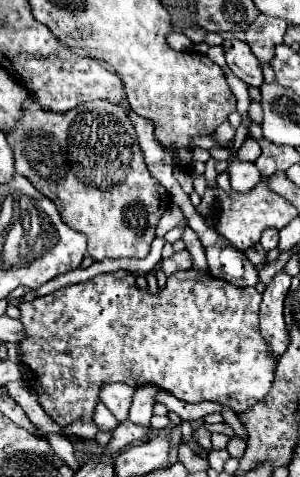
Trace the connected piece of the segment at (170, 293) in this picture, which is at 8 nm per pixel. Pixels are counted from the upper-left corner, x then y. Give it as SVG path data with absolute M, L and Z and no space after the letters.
M193 268L171 274L165 288L155 296L139 290L135 276L127 270L99 274L87 282L19 304L19 320L27 336L19 342L23 354L21 364L37 380L35 392L41 408L59 426L91 420L99 402L99 390L113 382L123 382L133 388L153 384L183 402L213 401L241 414L265 398L275 372L275 358L267 354L267 346L257 330L259 304L261 294L255 288L231 286L231 282Z

